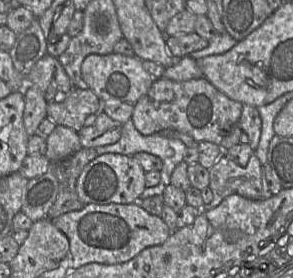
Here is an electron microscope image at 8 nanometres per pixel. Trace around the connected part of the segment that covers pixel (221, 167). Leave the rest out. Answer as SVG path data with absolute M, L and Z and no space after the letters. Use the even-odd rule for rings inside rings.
M253 153L246 166L240 166L222 155L209 169L209 186L213 192L212 201L200 210L217 207L226 197L238 194L251 200L262 198L262 164Z

